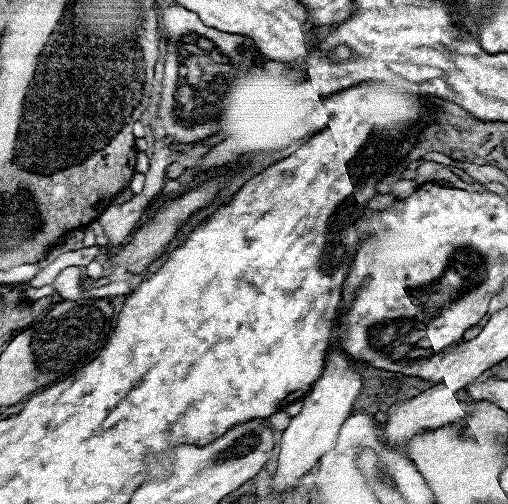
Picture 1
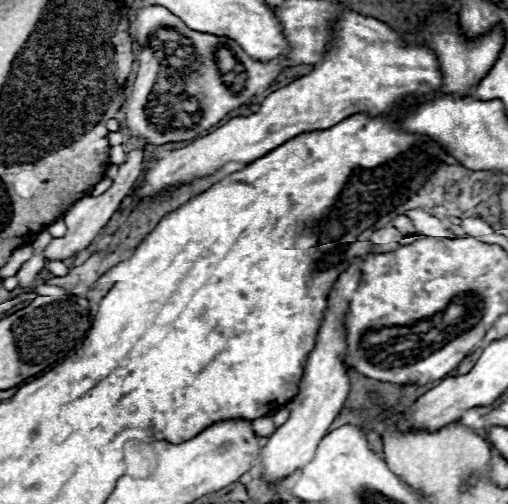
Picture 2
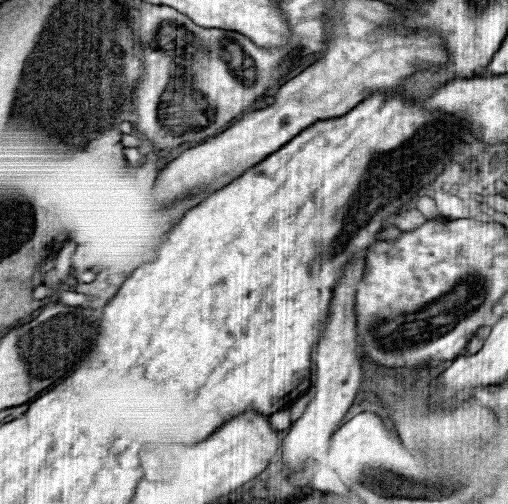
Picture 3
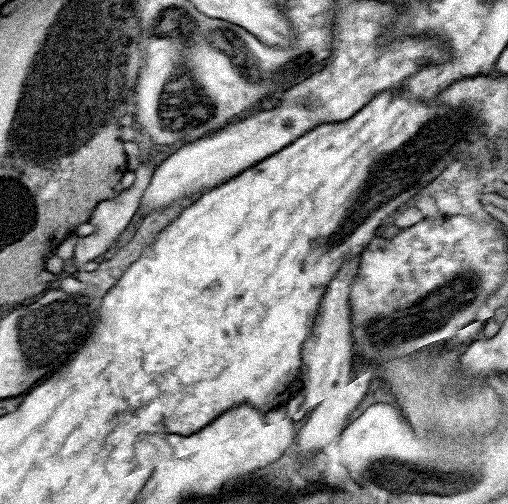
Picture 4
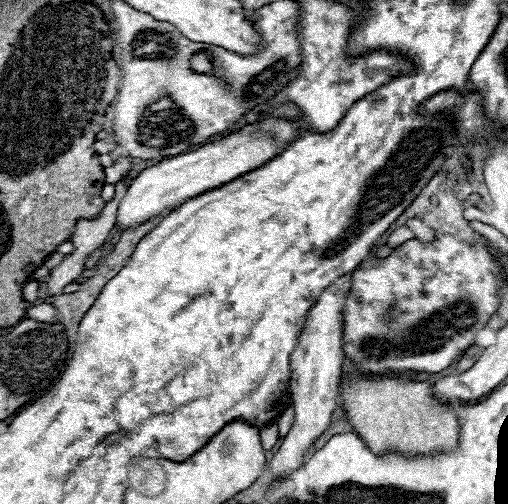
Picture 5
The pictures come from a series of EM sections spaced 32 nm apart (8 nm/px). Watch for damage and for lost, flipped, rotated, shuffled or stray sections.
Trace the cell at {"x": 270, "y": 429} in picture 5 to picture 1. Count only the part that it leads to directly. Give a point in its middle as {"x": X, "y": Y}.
{"x": 279, "y": 421}

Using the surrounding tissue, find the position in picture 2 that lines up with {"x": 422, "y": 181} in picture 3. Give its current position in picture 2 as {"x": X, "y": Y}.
{"x": 402, "y": 201}

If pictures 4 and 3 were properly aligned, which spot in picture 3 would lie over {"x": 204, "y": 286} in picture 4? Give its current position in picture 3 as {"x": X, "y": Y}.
{"x": 208, "y": 285}

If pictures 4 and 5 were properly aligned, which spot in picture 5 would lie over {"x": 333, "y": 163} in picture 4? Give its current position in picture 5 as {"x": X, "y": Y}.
{"x": 325, "y": 179}

